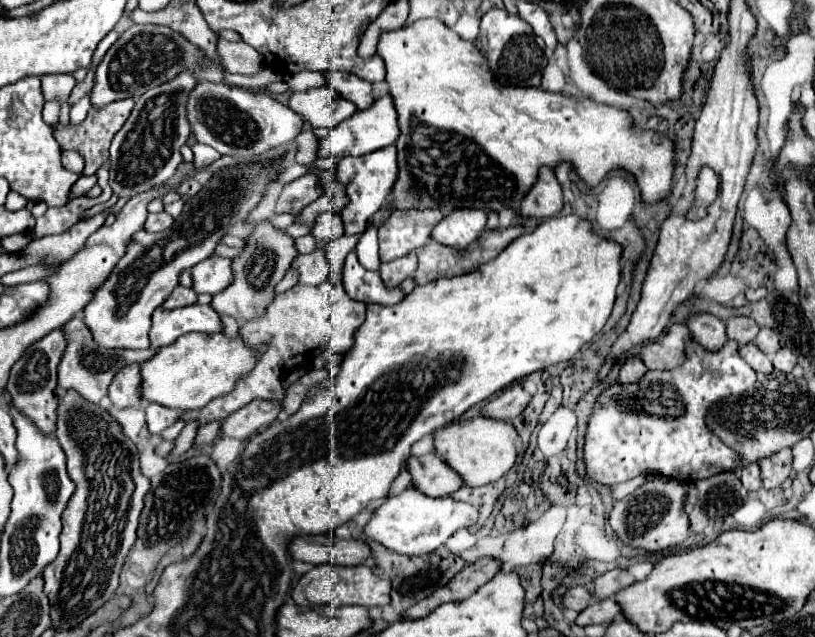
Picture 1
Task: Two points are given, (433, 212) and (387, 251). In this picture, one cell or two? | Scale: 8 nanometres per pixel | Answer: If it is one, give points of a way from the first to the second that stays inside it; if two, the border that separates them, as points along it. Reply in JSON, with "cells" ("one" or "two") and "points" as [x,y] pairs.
{"cells":"one","points":[[410,227],[394,240]]}

